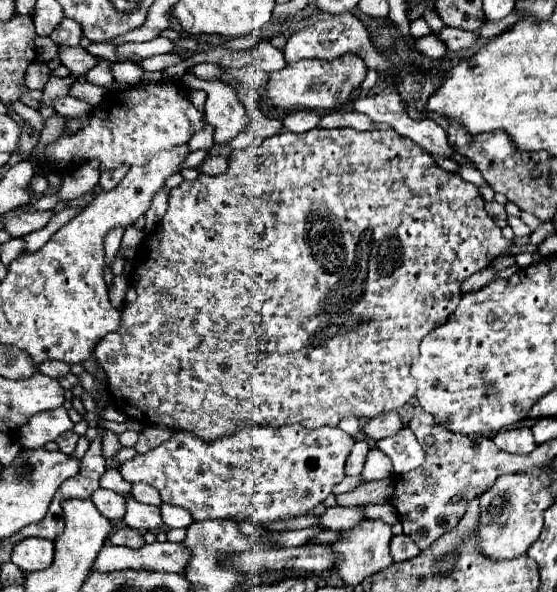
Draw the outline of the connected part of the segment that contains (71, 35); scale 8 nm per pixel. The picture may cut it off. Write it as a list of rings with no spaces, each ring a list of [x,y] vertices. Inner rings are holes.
[[[62,19],[62,23],[52,31],[52,41],[56,45],[64,45],[64,47],[74,47],[80,43],[82,39],[82,29],[76,21],[72,19]]]

